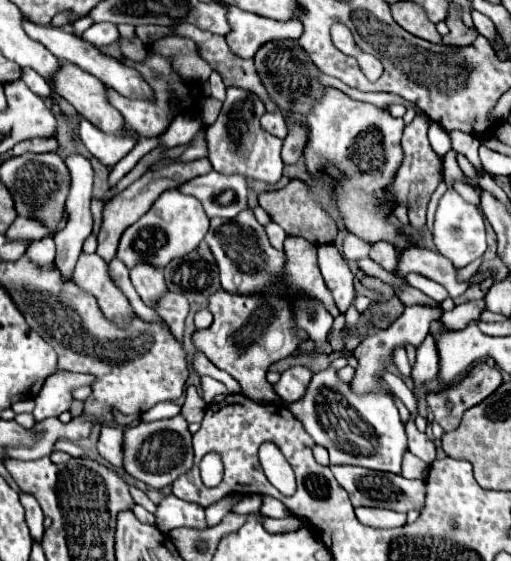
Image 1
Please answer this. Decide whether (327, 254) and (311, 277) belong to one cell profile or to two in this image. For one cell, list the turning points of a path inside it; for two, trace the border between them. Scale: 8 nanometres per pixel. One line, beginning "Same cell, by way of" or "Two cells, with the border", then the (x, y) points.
Two cells, with the border (317, 246), (317, 260), (323, 280), (326, 282), (327, 288), (332, 292), (335, 304), (342, 313)

